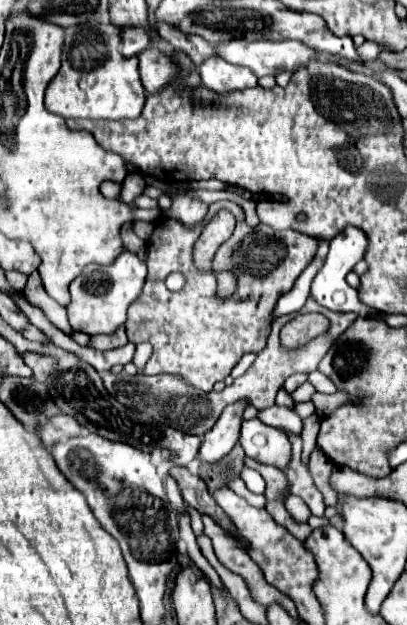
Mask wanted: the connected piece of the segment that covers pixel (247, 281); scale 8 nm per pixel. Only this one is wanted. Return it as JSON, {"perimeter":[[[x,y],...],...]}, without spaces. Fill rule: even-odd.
{"perimeter":[[[162,217],[154,225],[154,231],[146,241],[146,245],[148,245],[148,261],[146,261],[148,279],[146,279],[140,299],[136,303],[132,303],[132,307],[128,309],[126,335],[128,335],[128,341],[132,341],[134,345],[150,343],[154,347],[154,351],[144,367],[146,375],[160,375],[160,373],[176,375],[176,377],[182,377],[194,389],[208,393],[208,391],[212,391],[212,385],[216,381],[224,381],[230,375],[230,371],[238,365],[238,361],[246,353],[260,353],[264,349],[272,328],[272,309],[274,309],[278,297],[282,293],[288,293],[292,289],[294,281],[298,279],[298,275],[310,265],[310,261],[314,259],[314,255],[318,251],[318,241],[312,239],[310,235],[304,235],[294,229],[278,231],[264,223],[250,227],[244,223],[244,219],[238,219],[232,237],[228,241],[224,241],[214,255],[214,271],[202,273],[194,265],[194,257],[192,257],[194,243],[198,241],[200,233],[202,233],[202,225],[198,225],[194,229],[186,229],[182,223],[178,223],[176,219],[170,219],[170,217]],[[172,271],[180,271],[186,277],[186,287],[178,293],[168,291],[164,285],[164,279]],[[220,271],[232,271],[236,277],[236,291],[226,301],[220,301],[220,297],[216,293],[216,289],[218,289],[216,273],[220,273]]]}

